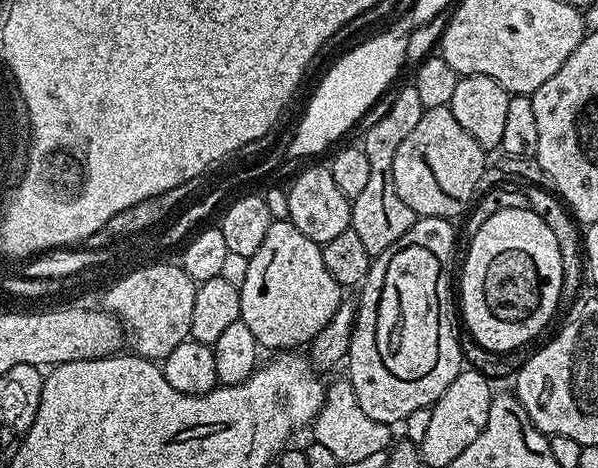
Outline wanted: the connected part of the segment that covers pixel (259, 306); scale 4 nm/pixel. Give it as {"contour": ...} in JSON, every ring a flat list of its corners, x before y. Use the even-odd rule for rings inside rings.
{"contour":[[273,221,262,247,248,263,246,281,240,286,240,320,250,327,257,346,271,351,307,346,338,311,342,287,326,271,321,246,302,235,291,221]]}

